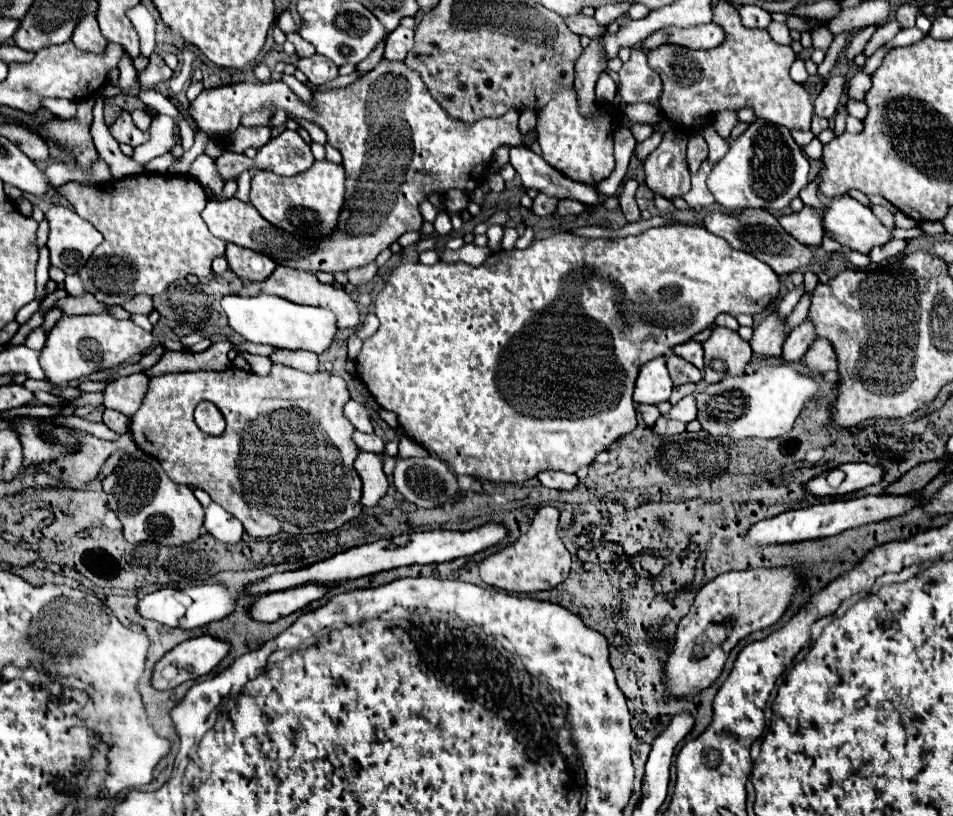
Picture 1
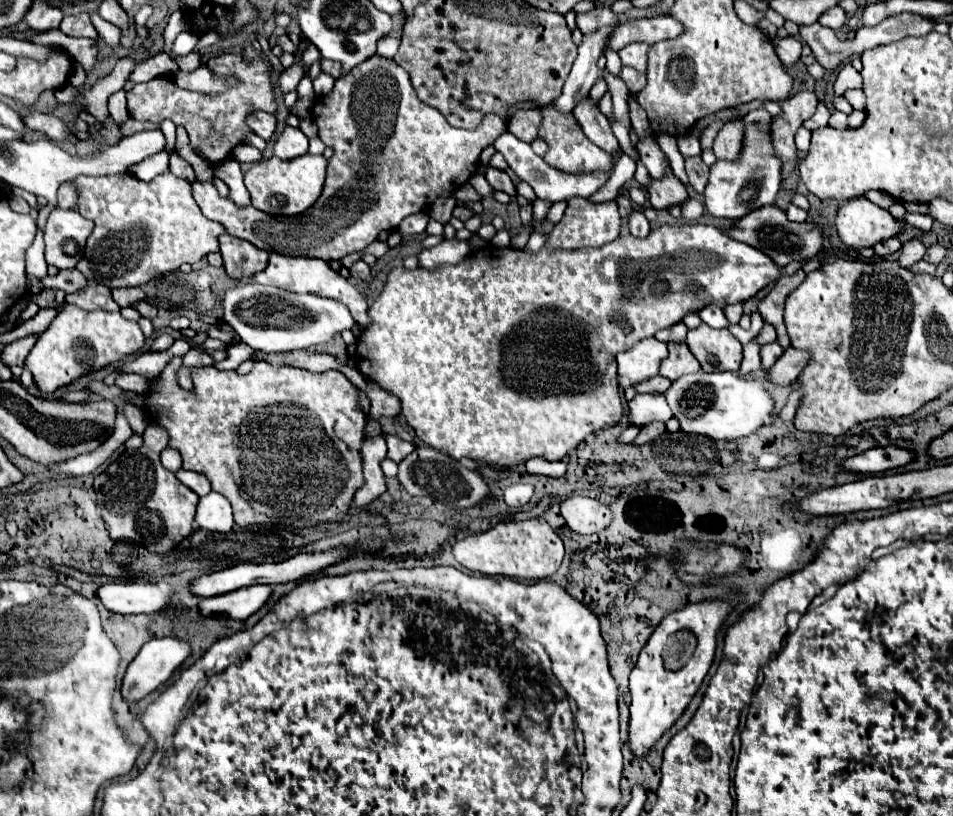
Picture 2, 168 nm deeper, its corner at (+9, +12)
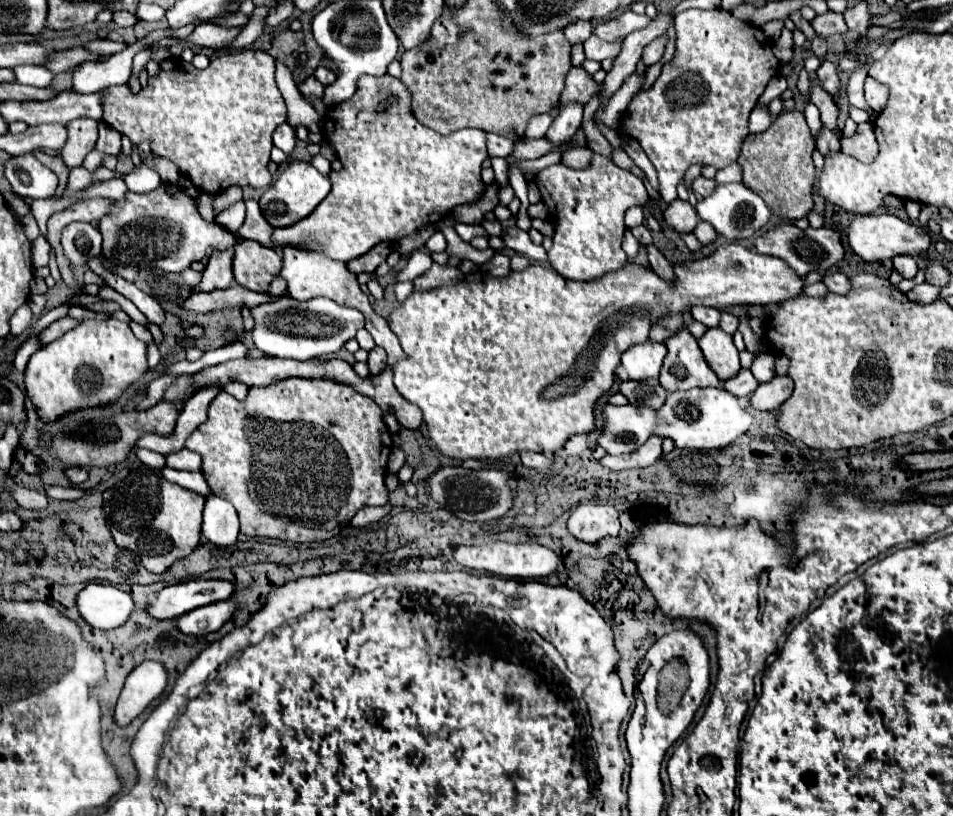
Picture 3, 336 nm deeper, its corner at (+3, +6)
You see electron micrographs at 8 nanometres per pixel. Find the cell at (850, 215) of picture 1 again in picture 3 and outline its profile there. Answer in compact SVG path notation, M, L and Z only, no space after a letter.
M863 214L857 216L849 226L849 246L867 262L879 262L885 258L893 258L897 254L921 254L929 250L931 236L925 228L917 224L909 224L895 214Z

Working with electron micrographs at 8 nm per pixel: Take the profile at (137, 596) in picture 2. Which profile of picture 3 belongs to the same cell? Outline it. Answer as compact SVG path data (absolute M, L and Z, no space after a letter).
M87 584L79 596L77 606L81 616L101 630L123 626L135 610L135 600L129 592L109 584Z

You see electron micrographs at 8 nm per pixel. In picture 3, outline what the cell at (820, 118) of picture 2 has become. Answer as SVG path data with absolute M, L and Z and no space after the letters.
M821 126L817 134L817 148L821 154L827 154L829 150L839 150L839 132L827 126Z

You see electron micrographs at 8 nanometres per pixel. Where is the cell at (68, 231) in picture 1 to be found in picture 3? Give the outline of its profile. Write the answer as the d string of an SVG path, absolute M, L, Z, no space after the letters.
M71 222L63 228L61 246L71 266L87 266L101 254L101 234L89 222Z

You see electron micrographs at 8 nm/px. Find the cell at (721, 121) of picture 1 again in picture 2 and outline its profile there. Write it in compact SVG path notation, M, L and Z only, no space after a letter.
M735 120L725 124L713 144L713 152L717 160L733 162L735 156L741 154L741 148L743 148L743 122Z

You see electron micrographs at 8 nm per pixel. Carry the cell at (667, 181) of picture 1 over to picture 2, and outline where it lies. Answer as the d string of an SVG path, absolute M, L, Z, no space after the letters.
M671 170L661 180L651 180L649 202L655 210L669 210L671 206L681 206L689 198L685 186L673 176Z

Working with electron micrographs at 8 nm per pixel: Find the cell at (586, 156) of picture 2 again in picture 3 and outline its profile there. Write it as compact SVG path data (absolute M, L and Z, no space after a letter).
M593 154L587 168L573 170L565 164L555 164L541 170L535 176L535 184L549 208L549 216L557 222L553 246L547 252L549 266L553 270L569 280L591 280L617 270L627 262L621 248L623 234L627 230L623 214L629 206L647 204L649 194L643 180L629 170L615 166L611 158Z

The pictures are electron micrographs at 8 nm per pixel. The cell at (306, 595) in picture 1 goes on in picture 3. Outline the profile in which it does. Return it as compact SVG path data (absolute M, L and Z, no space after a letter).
M223 600L209 606L201 606L197 610L191 610L183 616L179 616L177 626L181 632L191 636L205 636L209 632L219 630L235 612L239 610L239 604L235 600Z

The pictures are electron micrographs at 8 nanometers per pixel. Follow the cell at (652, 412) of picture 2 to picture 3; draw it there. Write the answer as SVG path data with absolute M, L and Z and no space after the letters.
M605 406L605 426L599 436L599 446L607 450L607 454L625 454L633 452L637 446L645 444L649 436L655 434L655 426L659 426L657 410L649 406Z

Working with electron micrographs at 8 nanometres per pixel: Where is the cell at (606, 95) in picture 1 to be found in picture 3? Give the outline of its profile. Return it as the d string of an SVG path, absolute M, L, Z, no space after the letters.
M569 102L569 104L565 104L565 106L557 112L557 116L555 116L555 120L553 120L553 124L551 124L549 132L547 132L547 138L549 138L553 144L567 142L567 140L577 132L577 128L581 126L583 108L585 108L585 106L583 106L581 102Z

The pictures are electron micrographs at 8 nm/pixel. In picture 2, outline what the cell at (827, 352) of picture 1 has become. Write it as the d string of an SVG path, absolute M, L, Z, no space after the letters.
M787 348L781 358L769 368L767 376L773 384L779 386L787 386L793 384L799 376L799 372L803 370L803 366L807 364L809 354L805 350L797 350L797 348Z

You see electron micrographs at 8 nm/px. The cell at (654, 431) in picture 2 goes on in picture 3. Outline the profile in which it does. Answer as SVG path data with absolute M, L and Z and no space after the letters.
M651 436L639 450L621 454L621 456L603 456L599 462L611 470L625 470L625 468L645 468L651 466L659 456L661 456L661 438Z

